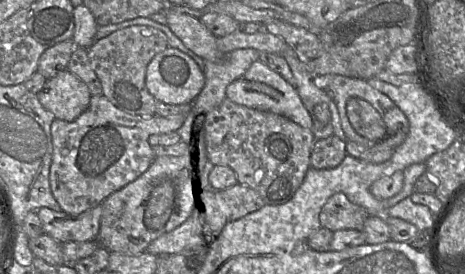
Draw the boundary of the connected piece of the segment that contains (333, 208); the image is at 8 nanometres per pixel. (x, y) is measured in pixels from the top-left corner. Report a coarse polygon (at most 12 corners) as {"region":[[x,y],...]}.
{"region":[[338,192],[324,204],[321,227],[362,230],[363,207]]}

